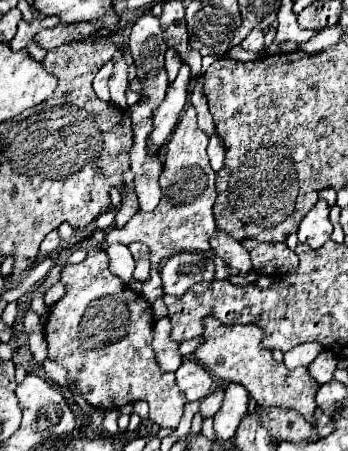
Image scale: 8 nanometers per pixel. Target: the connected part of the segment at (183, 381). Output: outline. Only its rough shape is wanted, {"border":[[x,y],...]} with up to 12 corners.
{"border":[[186,358],[176,384],[188,402],[210,394],[212,376]]}

